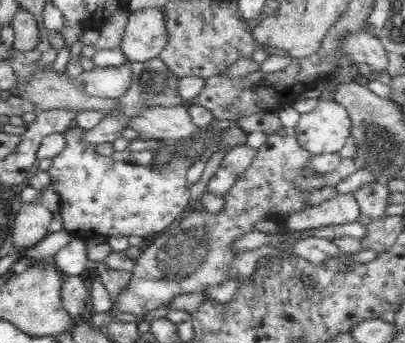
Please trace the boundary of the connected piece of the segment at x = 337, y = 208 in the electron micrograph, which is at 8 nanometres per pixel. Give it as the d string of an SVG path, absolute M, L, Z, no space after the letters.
M354 193L338 194L321 205L311 206L289 217L285 223L288 232L319 229L319 227L357 222L361 213Z

